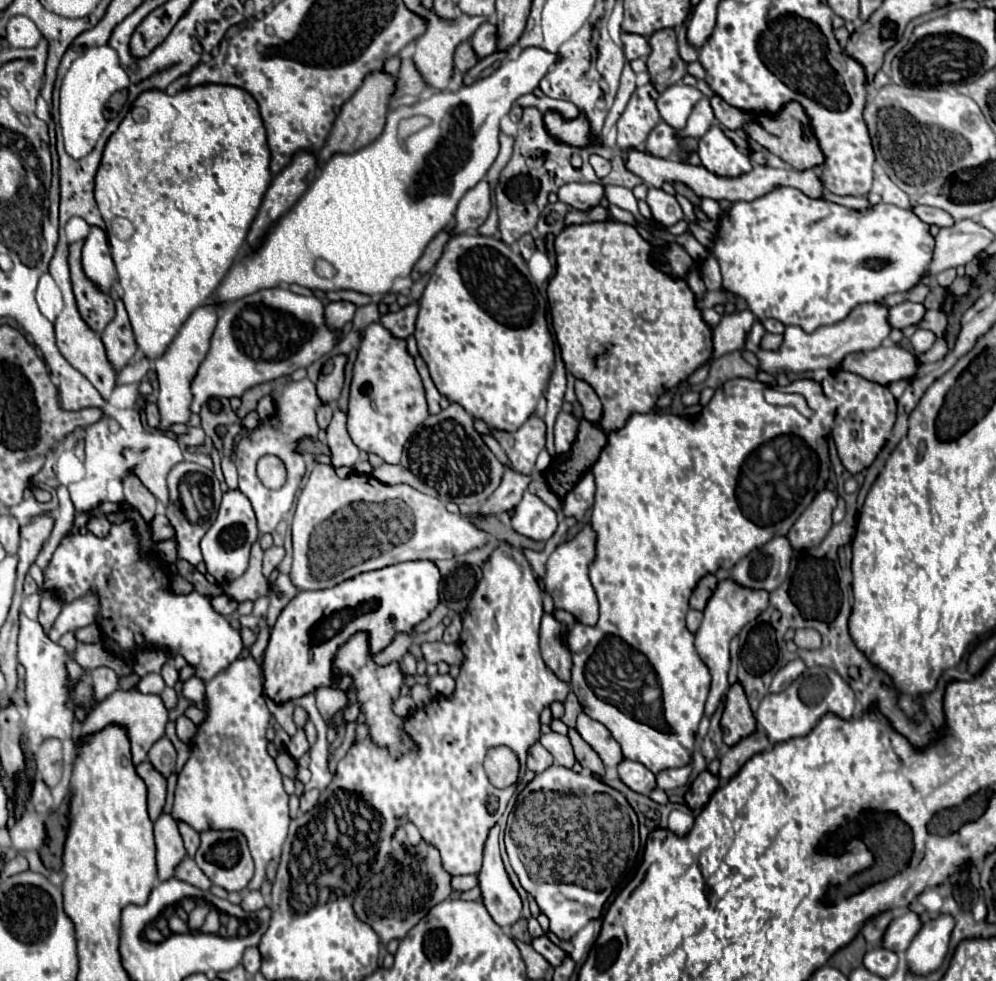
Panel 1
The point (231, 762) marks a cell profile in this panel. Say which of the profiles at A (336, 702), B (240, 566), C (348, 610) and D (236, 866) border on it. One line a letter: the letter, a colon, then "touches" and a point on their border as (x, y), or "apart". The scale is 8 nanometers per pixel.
A: apart
B: apart
C: touches (262, 685)
D: touches (247, 846)

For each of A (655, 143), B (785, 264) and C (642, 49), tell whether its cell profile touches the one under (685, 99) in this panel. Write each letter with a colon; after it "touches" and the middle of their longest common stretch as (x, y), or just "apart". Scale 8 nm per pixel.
A: touches (670, 126)
B: apart
C: apart

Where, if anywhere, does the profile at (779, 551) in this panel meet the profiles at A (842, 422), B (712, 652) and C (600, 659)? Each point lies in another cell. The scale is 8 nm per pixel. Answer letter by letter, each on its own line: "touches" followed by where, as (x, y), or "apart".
A: apart
B: touches (746, 586)
C: touches (756, 548)

